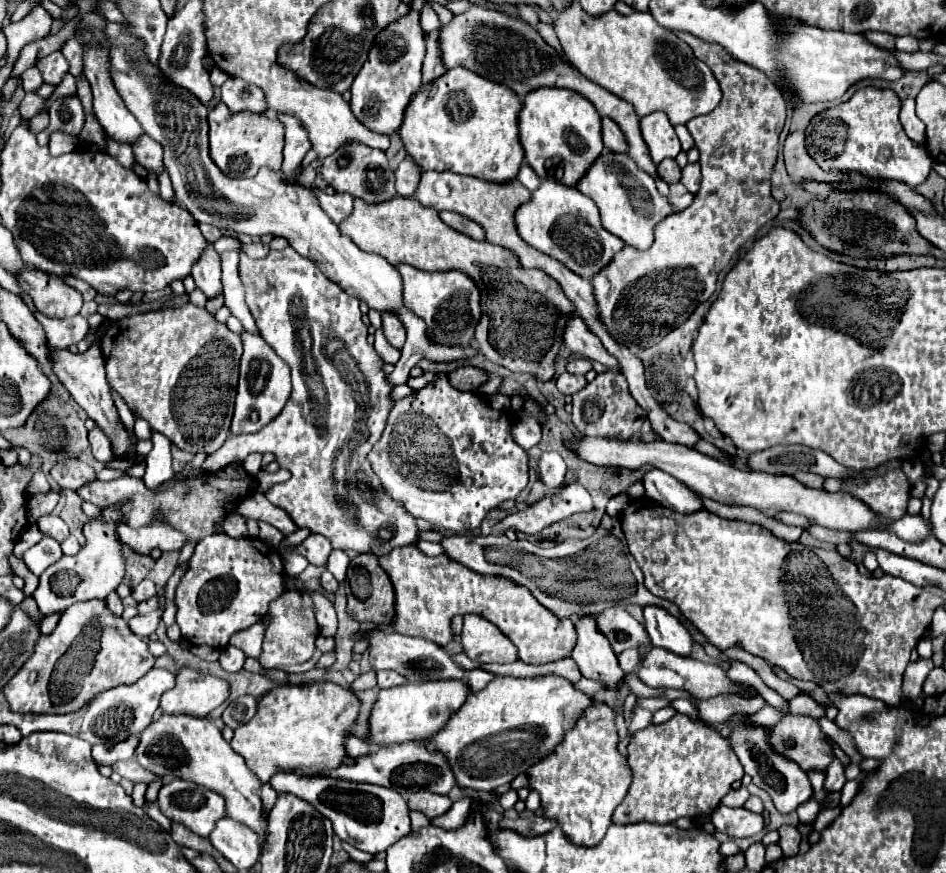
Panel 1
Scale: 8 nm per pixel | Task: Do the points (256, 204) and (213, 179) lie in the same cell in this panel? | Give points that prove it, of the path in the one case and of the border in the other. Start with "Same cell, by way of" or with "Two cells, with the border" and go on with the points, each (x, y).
Same cell, by way of (235, 197)

